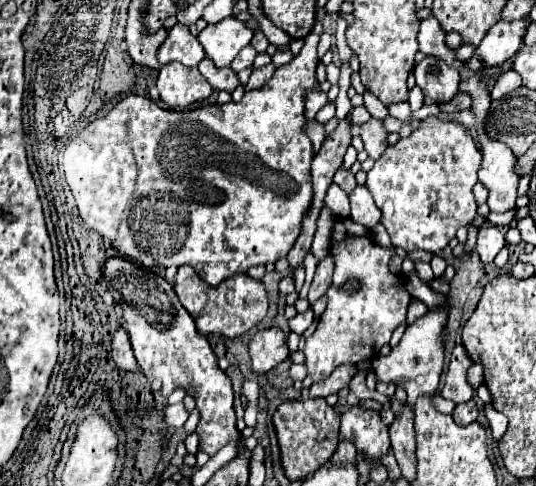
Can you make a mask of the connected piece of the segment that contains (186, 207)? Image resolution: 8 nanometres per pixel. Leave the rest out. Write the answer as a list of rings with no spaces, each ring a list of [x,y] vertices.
[[[306,36],[304,38],[304,48],[300,54],[280,66],[276,74],[258,90],[250,90],[242,96],[240,102],[228,102],[224,106],[216,104],[206,104],[196,110],[186,110],[186,112],[176,112],[176,110],[162,110],[158,108],[150,98],[138,96],[138,94],[128,94],[122,98],[106,116],[90,122],[80,134],[76,134],[70,142],[70,146],[64,150],[64,176],[66,182],[74,194],[76,206],[80,210],[82,220],[86,226],[90,226],[94,232],[100,236],[108,238],[112,246],[118,250],[120,256],[132,258],[134,262],[142,266],[192,266],[196,274],[210,286],[218,286],[222,280],[228,276],[246,272],[250,266],[258,264],[268,264],[284,258],[288,250],[292,248],[294,240],[298,238],[300,232],[300,222],[302,222],[302,212],[310,208],[310,162],[312,162],[312,142],[304,132],[306,116],[304,116],[304,92],[316,88],[316,44],[318,36]]]

